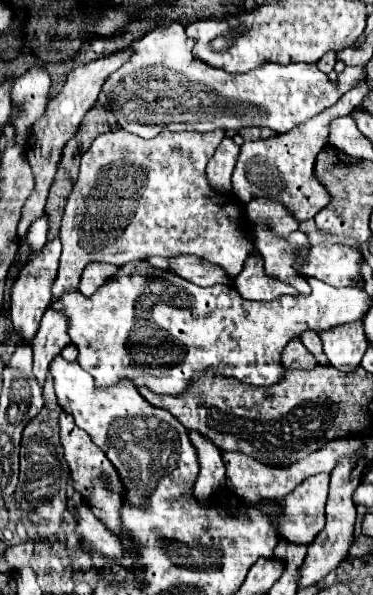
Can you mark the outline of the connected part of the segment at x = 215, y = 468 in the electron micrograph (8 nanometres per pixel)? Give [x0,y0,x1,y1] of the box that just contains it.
[189,432,225,498]

